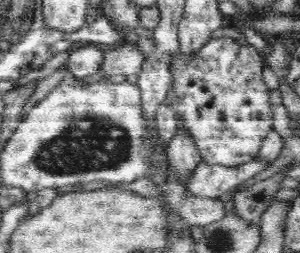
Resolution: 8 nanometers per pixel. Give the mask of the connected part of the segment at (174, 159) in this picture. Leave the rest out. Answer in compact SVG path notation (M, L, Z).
M178 115L176 134L164 151L166 152L166 162L174 167L174 172L180 177L188 176L202 161L191 132L188 131L186 125L182 124L182 115Z

